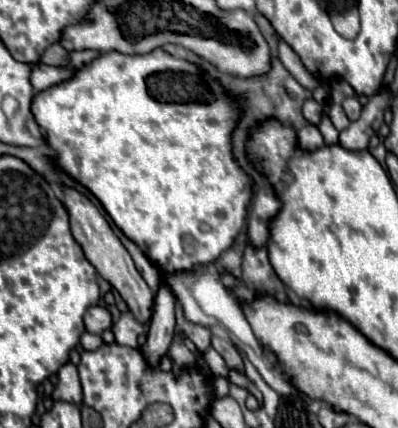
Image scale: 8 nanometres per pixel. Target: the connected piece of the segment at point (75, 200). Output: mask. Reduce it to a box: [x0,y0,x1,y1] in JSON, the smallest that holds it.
[61,186,153,322]

